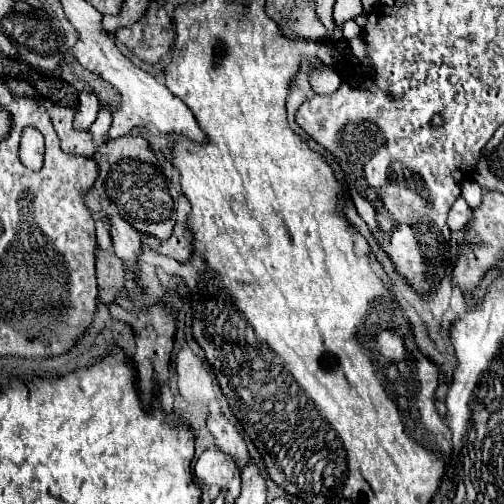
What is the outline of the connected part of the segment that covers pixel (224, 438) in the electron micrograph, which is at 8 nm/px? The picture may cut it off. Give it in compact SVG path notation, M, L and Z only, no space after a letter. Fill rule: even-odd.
M209 414L207 428L213 434L215 444L223 452L229 452L241 464L239 468L243 468L249 460L249 454L247 454L247 446L245 446L245 440L243 440L239 428L223 414Z

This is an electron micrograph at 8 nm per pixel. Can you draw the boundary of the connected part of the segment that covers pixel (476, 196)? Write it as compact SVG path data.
M465 180L463 182L463 186L461 186L461 196L467 200L467 204L471 206L471 208L477 208L477 206L481 206L481 194L483 194L483 190L481 190L481 186L475 182L475 180Z

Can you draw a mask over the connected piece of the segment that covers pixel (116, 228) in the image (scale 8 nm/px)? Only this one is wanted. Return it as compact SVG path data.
M119 214L109 218L109 232L113 238L113 250L115 254L127 264L127 268L131 272L137 272L137 256L141 254L141 240L139 240L139 232L133 230L133 226Z

